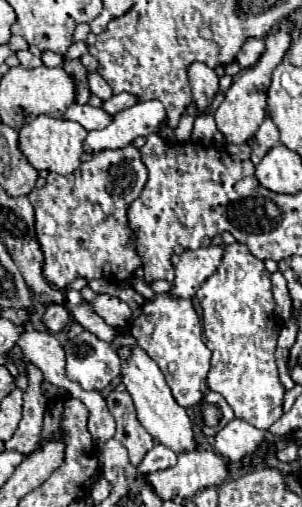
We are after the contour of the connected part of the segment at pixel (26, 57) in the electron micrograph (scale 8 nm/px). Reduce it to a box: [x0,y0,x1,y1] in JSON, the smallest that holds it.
[16,51,42,69]

